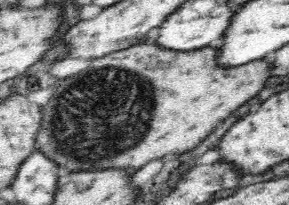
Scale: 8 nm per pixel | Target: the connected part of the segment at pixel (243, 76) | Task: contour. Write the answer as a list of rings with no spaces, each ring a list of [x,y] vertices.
[[[150,41],[146,44],[139,44],[125,50],[119,50],[117,53],[105,56],[105,58],[93,59],[89,66],[81,70],[79,74],[75,74],[71,76],[71,78],[65,78],[59,81],[59,86],[52,86],[50,88],[49,102],[47,102],[47,106],[43,106],[43,110],[41,110],[41,112],[43,112],[43,120],[41,120],[41,124],[39,124],[39,130],[37,130],[35,142],[33,142],[34,150],[41,150],[49,160],[57,162],[59,168],[65,168],[69,173],[87,170],[119,169],[121,171],[127,171],[129,174],[141,168],[141,166],[145,166],[145,164],[151,162],[151,160],[163,160],[163,158],[167,158],[172,154],[178,155],[185,151],[193,150],[205,137],[214,133],[214,129],[222,120],[225,120],[232,112],[236,112],[241,104],[245,104],[245,102],[251,100],[251,98],[265,86],[265,80],[270,77],[269,58],[251,61],[241,66],[226,69],[217,67],[217,61],[215,61],[218,54],[217,47],[217,45],[212,45],[191,52],[176,52],[175,50],[164,50],[159,46],[155,46],[155,44]]]

